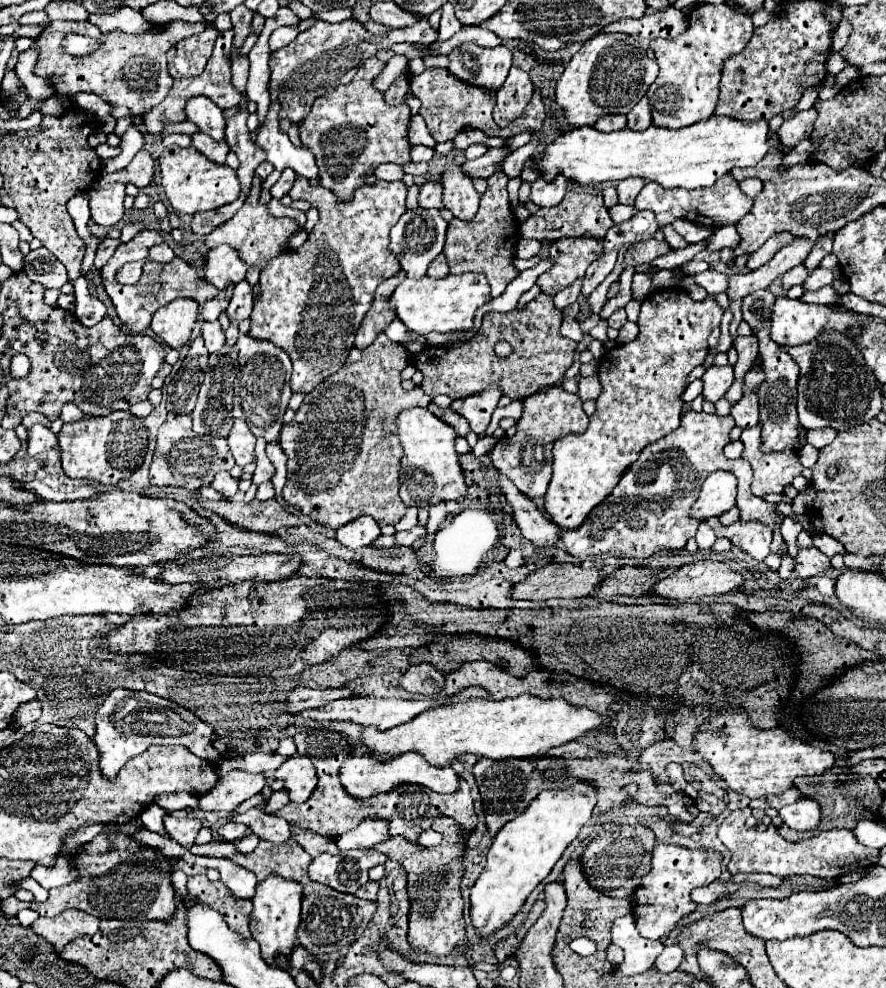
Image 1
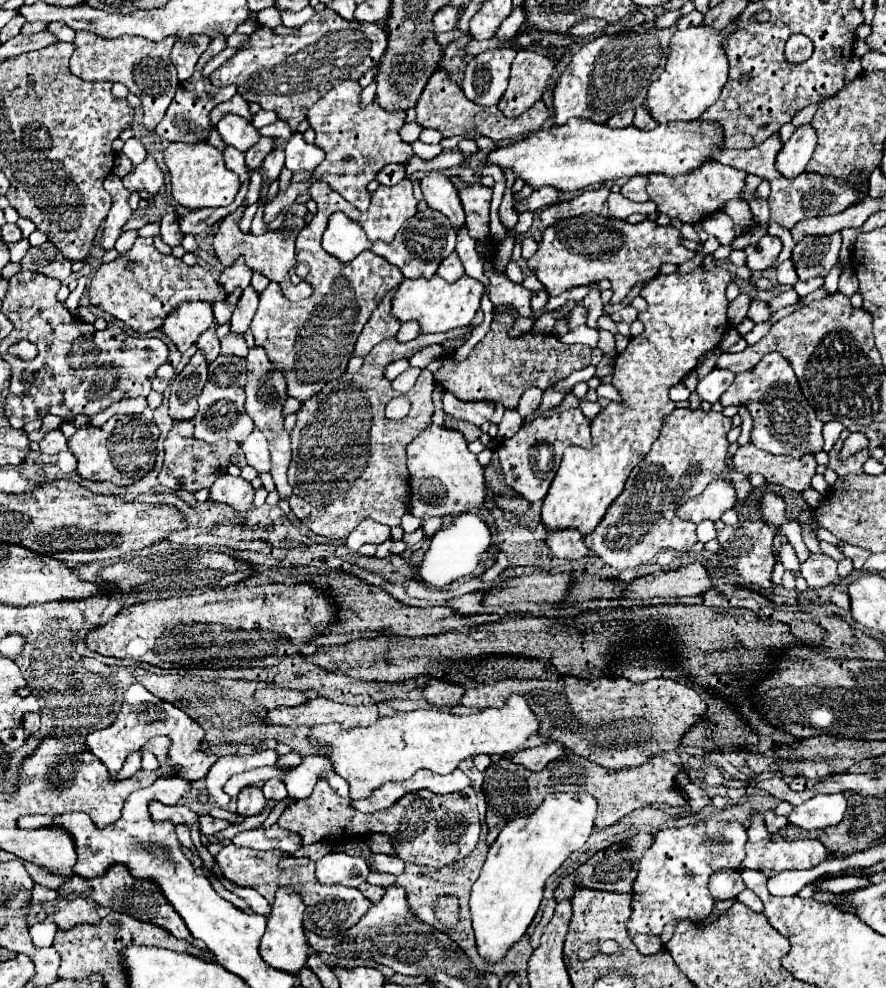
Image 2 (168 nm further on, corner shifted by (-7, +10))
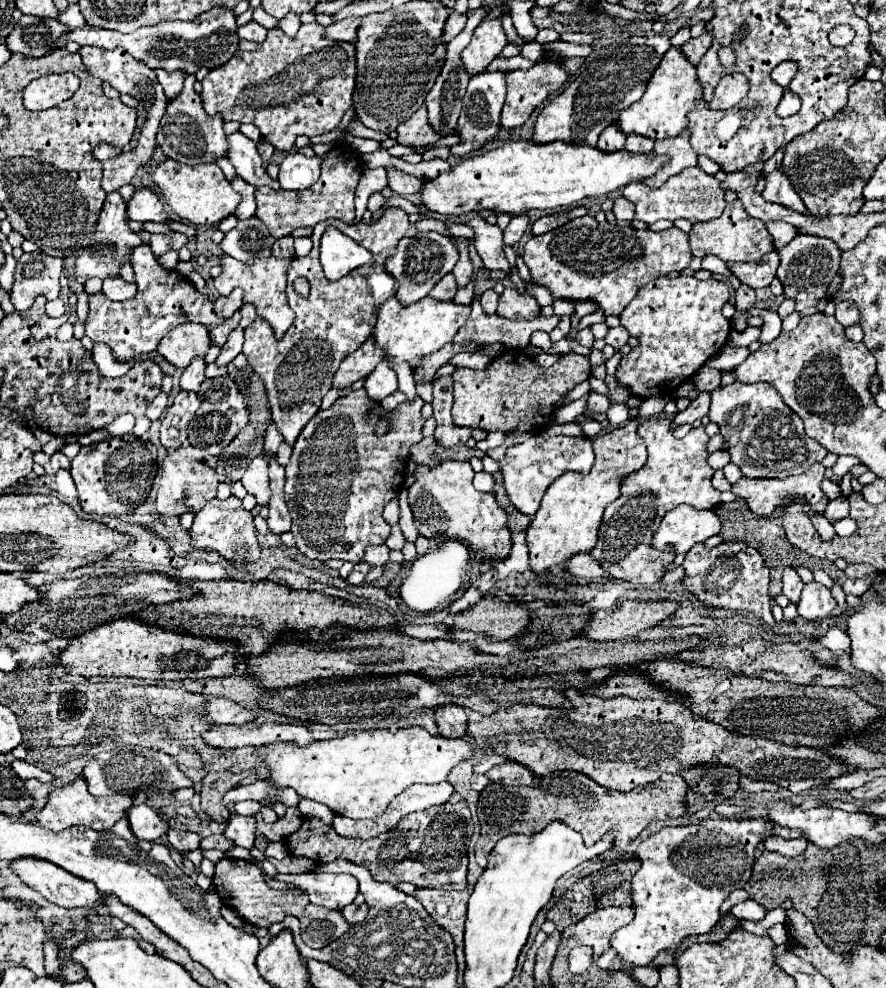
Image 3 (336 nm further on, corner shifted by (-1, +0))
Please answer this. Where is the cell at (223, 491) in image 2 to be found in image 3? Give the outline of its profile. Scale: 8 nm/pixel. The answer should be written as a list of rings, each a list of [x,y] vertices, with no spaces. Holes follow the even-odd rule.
[[[229,496],[227,500],[213,498],[203,510],[199,510],[195,514],[195,520],[193,520],[189,534],[191,534],[193,548],[219,552],[225,560],[229,560],[237,566],[247,566],[251,562],[257,562],[261,556],[253,516],[251,516],[251,512],[247,512],[241,506],[241,500],[235,496]]]

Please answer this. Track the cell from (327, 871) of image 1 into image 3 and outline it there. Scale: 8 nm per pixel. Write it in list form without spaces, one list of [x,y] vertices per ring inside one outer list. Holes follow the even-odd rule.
[[[295,874],[289,880],[309,894],[309,900],[329,910],[343,910],[351,904],[359,892],[357,880],[351,874]]]

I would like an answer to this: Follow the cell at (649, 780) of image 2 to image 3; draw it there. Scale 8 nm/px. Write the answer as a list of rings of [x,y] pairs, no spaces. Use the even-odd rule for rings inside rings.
[[[551,772],[535,778],[529,786],[503,786],[489,782],[479,794],[477,816],[481,822],[481,836],[475,844],[475,858],[481,868],[487,866],[487,858],[497,840],[509,834],[535,834],[541,832],[549,822],[565,822],[575,828],[587,846],[599,842],[607,832],[615,834],[613,848],[609,852],[621,852],[633,842],[651,820],[669,820],[687,814],[687,784],[679,774],[663,774],[661,780],[645,788],[631,792],[615,792],[599,786],[591,778],[579,772]]]

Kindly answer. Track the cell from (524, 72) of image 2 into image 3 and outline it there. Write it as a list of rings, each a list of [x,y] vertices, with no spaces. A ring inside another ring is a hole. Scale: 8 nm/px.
[[[553,56],[541,58],[529,70],[508,72],[506,74],[507,94],[505,106],[503,106],[503,112],[501,112],[501,126],[503,128],[519,128],[545,98],[555,94],[569,80],[569,76],[571,74],[565,70],[563,62],[559,58],[553,58]]]

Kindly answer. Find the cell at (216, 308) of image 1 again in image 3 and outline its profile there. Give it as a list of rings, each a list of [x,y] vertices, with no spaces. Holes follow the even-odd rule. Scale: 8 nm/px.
[[[235,312],[229,320],[223,320],[219,326],[215,326],[215,328],[211,330],[211,342],[213,342],[213,346],[219,346],[219,348],[221,348],[221,346],[225,344],[227,336],[237,328],[239,320],[241,320],[241,314]]]

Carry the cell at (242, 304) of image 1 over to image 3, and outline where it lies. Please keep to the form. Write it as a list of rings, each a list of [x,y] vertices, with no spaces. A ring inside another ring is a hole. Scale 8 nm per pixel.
[[[235,328],[229,334],[225,346],[221,348],[221,354],[219,354],[219,358],[217,358],[215,364],[217,366],[227,366],[237,354],[241,354],[241,348],[243,348],[243,330],[241,328]]]

